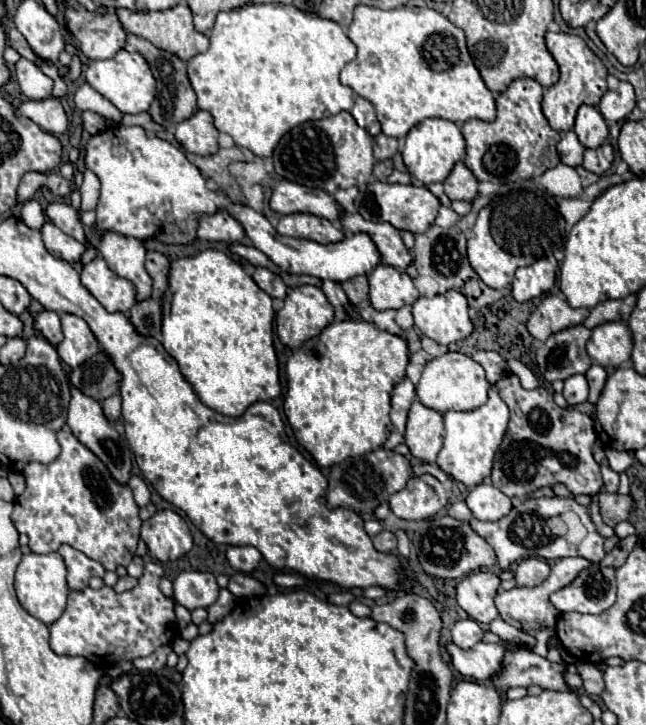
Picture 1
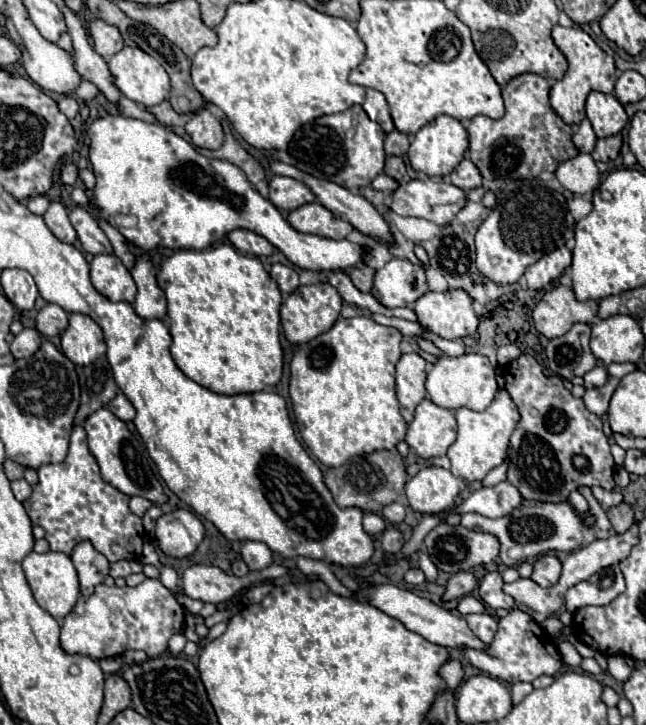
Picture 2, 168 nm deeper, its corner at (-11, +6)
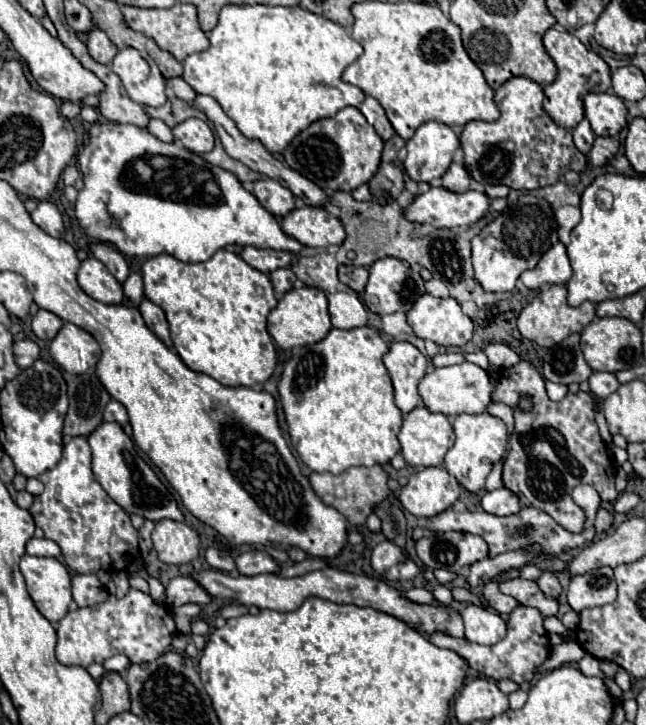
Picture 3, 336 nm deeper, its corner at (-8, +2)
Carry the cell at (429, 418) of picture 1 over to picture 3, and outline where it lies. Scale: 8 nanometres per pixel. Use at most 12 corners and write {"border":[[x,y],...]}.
{"border":[[416,407],[398,441],[408,465],[438,467],[454,445],[446,415]]}

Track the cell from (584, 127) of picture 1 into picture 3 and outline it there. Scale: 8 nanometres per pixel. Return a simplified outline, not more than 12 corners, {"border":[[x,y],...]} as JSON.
{"border":[[588,93],[584,111],[594,135],[616,137],[628,111],[612,93]]}

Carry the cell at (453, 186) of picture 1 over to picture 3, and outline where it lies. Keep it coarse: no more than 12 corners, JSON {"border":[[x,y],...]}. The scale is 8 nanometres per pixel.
{"border":[[452,163],[442,181],[454,193],[470,189],[464,165]]}

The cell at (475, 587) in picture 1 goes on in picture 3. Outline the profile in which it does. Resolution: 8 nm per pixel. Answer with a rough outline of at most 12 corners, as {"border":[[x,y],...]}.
{"border":[[488,581],[482,595],[502,615],[518,607],[514,597],[500,593],[498,581]]}

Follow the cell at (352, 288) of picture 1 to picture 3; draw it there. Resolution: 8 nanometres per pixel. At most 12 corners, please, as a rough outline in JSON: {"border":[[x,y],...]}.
{"border":[[346,267],[338,269],[338,277],[352,291],[362,295],[368,269]]}

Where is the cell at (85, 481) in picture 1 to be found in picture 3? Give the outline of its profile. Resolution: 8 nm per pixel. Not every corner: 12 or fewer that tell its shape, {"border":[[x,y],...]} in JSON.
{"border":[[64,445],[28,511],[76,573],[140,557],[130,515]]}

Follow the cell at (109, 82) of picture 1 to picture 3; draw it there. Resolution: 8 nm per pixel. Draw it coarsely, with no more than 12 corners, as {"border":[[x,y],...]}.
{"border":[[138,49],[112,61],[128,97],[140,105],[166,103],[158,65]]}

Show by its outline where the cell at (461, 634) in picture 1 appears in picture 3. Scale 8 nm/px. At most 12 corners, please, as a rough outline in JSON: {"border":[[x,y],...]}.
{"border":[[478,605],[462,611],[466,639],[494,645],[506,633],[498,613]]}

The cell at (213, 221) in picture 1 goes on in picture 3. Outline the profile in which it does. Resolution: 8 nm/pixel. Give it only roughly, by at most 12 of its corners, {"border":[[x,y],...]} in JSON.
{"border":[[244,247],[242,259],[262,273],[286,267],[288,251]]}

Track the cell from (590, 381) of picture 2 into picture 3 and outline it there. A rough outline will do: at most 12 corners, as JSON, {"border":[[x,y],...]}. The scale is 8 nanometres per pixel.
{"border":[[594,371],[590,393],[606,399],[618,389],[614,373]]}

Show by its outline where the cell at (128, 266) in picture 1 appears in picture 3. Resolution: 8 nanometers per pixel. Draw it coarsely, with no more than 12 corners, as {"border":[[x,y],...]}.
{"border":[[150,299],[138,311],[146,325],[170,347],[170,331],[164,311]]}

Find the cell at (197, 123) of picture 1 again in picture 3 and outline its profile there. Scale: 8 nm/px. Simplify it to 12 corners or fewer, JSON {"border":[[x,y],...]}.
{"border":[[186,119],[172,133],[194,153],[214,147],[214,133],[202,119]]}

